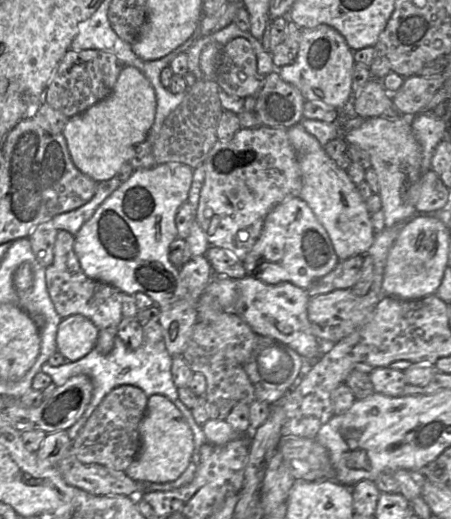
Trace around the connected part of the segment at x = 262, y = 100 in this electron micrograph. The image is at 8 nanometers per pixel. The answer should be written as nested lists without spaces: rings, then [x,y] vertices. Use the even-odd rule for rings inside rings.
[[[277,71],[265,76],[256,95],[254,113],[262,126],[288,129],[303,120],[306,100],[293,85],[285,82]]]

